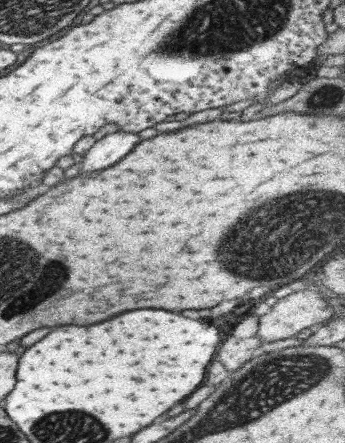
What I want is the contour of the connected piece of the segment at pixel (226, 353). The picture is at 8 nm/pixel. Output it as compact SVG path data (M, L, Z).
M258 335L248 338L230 336L220 344L220 348L216 352L216 360L222 362L222 366L232 372L252 358L254 348L260 343L262 342Z

